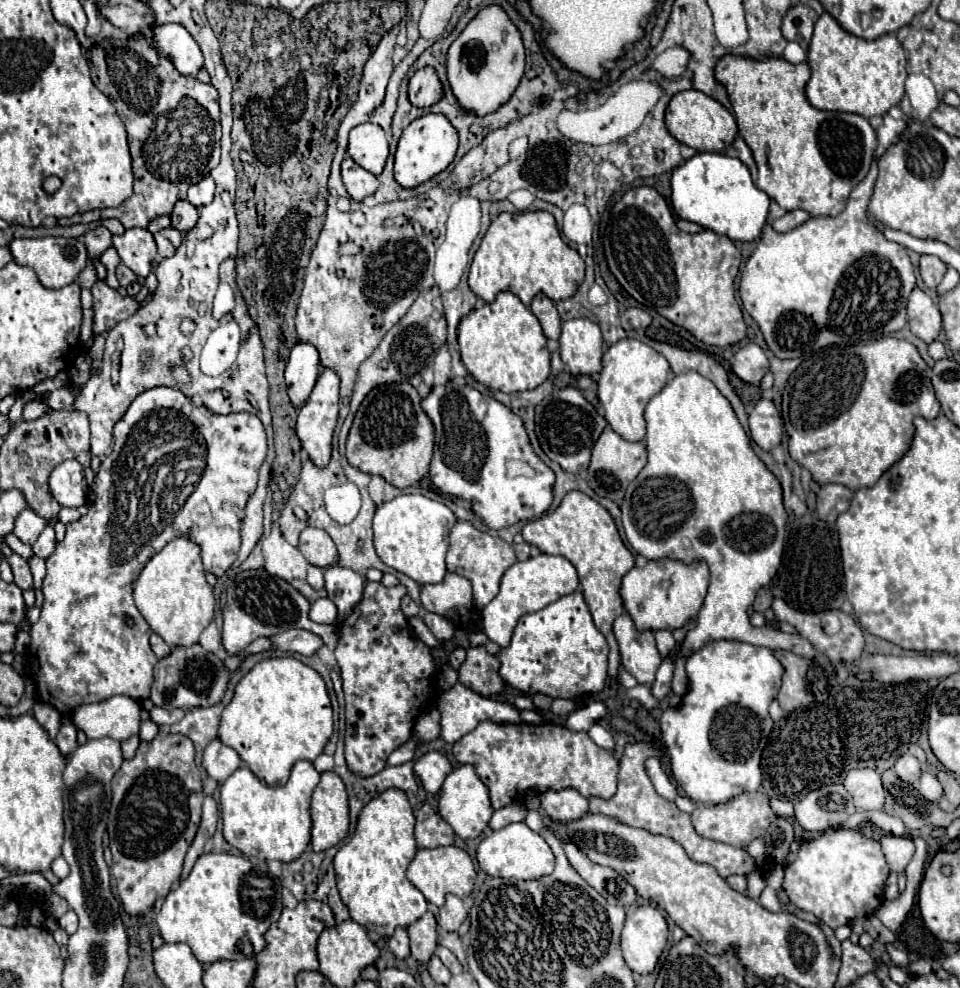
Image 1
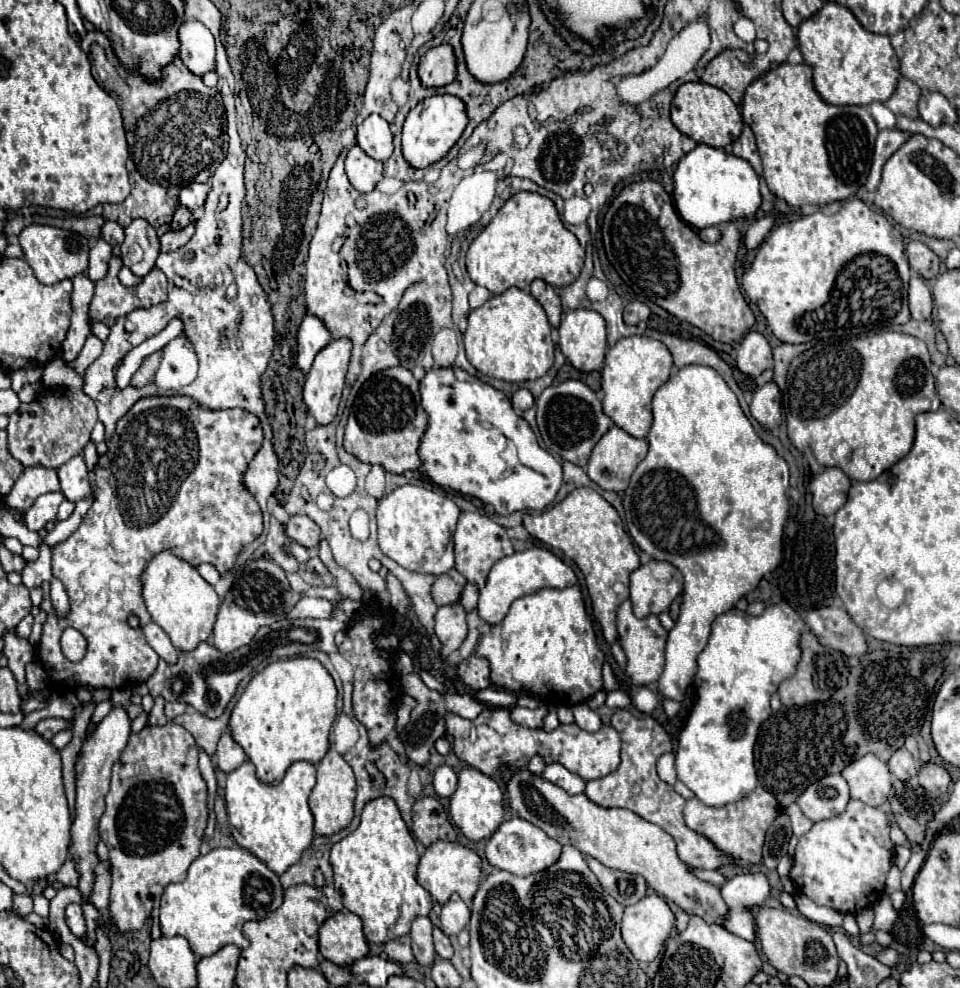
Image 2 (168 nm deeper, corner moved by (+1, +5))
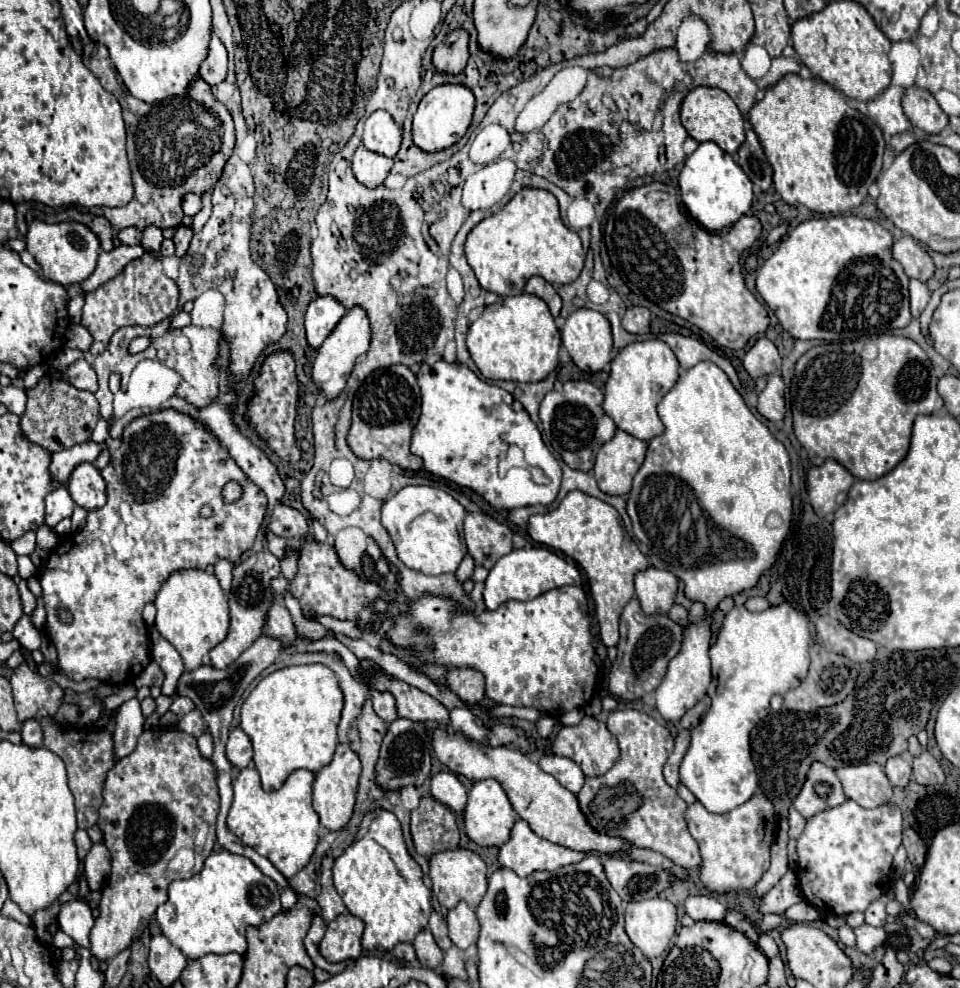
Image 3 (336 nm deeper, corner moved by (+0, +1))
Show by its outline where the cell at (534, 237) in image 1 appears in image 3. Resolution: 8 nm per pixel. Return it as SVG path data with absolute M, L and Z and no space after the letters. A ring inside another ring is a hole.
M522 188L498 214L492 214L490 218L484 218L466 240L466 258L472 266L480 286L488 292L494 292L498 296L512 296L520 294L524 290L524 284L532 276L542 276L550 284L570 284L578 278L580 270L584 268L586 252L582 248L582 242L576 232L568 230L558 212L558 200L548 190L536 190L536 188ZM508 282L514 284L514 288L508 288Z

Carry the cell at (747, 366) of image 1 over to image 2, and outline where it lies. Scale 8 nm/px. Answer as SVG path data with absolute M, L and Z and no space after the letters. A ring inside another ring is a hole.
M749 332L737 350L737 368L747 376L759 376L763 370L773 368L771 346L761 332Z

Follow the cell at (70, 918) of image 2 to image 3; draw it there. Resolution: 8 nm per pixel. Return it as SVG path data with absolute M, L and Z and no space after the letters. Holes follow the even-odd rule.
M70 900L60 904L58 912L60 928L82 948L90 948L90 930L94 926L92 910L82 900Z

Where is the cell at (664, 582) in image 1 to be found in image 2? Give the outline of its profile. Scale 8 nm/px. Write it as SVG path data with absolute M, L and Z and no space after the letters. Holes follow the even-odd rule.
M651 560L631 574L631 602L637 618L661 614L683 590L683 576L669 562Z

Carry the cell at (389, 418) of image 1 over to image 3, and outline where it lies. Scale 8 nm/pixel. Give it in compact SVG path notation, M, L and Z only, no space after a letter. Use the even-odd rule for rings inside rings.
M390 366L372 372L358 388L352 404L352 426L348 430L350 450L362 458L384 458L402 470L420 470L422 458L410 452L410 438L420 416L420 388L406 366Z

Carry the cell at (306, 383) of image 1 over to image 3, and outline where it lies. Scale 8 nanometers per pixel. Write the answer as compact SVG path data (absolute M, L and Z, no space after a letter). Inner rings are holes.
M318 296L306 310L306 340L312 348L320 348L322 342L332 334L346 310L340 302L330 296Z

